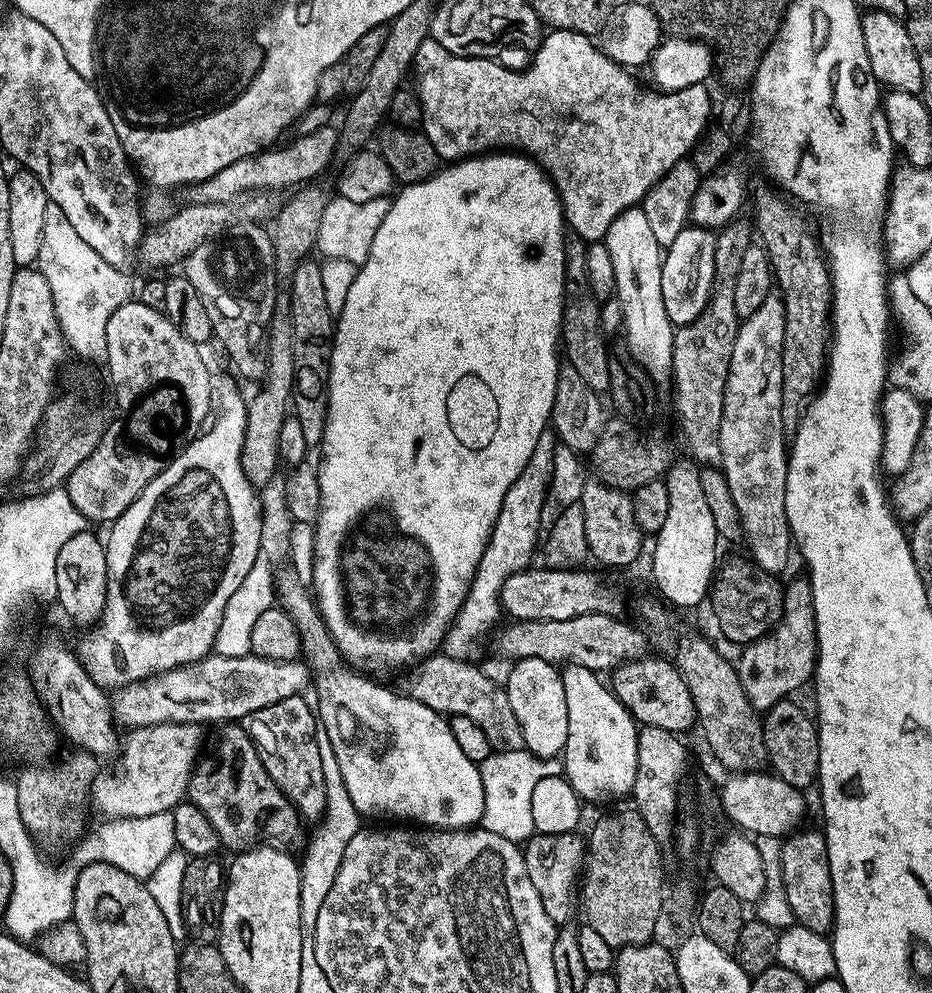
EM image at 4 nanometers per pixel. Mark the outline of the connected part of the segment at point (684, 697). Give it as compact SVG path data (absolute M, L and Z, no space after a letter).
M648 654L639 660L618 665L610 679L611 692L622 706L628 708L638 725L660 727L668 732L683 734L691 724L693 726L697 723L694 698L671 659L655 660Z

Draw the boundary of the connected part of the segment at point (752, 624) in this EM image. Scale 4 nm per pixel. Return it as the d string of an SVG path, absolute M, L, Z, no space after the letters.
M751 559L732 560L729 564L721 563L715 573L710 589L710 603L712 602L712 612L716 615L716 620L720 623L720 632L732 644L747 646L756 640L761 640L763 636L769 635L780 620L780 615L784 609L784 588L779 584L777 577L771 572L762 570Z

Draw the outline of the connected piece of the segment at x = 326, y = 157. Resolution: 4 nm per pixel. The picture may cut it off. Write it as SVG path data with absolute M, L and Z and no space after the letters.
M324 124L321 128L316 128L313 132L308 132L305 136L300 136L297 140L289 142L285 148L273 146L265 151L257 152L254 156L247 156L206 178L198 185L199 203L201 204L232 204L239 196L244 196L247 192L251 194L273 194L280 192L283 188L293 189L295 186L304 186L315 176L320 176L328 168L328 163L335 158L336 152L340 148L339 131L330 125Z

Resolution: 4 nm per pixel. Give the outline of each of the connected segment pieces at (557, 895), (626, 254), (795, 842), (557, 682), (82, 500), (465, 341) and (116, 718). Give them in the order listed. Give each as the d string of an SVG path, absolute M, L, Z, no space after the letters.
M579 831L566 834L536 834L522 848L526 874L530 874L530 882L534 882L538 898L542 898L542 907L546 909L552 923L557 926L567 925L571 921L568 919L578 912L577 905L576 908L572 905L572 899L575 896L577 899L578 873L586 860L586 840L580 835Z
M643 207L627 208L614 218L604 236L612 259L615 278L615 297L620 304L624 342L631 354L646 369L655 385L667 385L672 377L673 338L675 327L666 314L662 300L661 262L664 249L655 240Z
M801 827L791 833L780 845L780 873L786 890L786 902L790 902L790 910L794 914L796 923L808 927L812 931L823 934L831 933L834 918L834 890L830 882L830 862L826 854L826 842L823 831Z
M545 659L517 660L504 687L514 716L522 726L525 749L539 758L559 757L568 738L567 705L560 673L557 665L550 664Z
M109 423L94 454L90 454L90 458L86 458L82 466L78 466L68 475L66 481L68 497L84 516L85 521L117 520L128 509L130 502L134 502L134 498L138 498L138 494L142 494L142 490L146 490L148 483L160 473L161 457L137 450L127 443L124 445L123 440L126 440L126 436L121 425L119 428L118 425Z
M500 150L495 154L481 154L466 160L457 160L441 167L429 180L417 184L401 187L395 193L390 210L378 226L378 234L374 234L374 246L370 246L370 254L366 262L359 265L354 278L354 286L350 286L346 294L346 306L342 306L340 315L335 317L334 331L332 333L332 357L330 358L331 370L328 372L328 417L322 453L324 457L318 465L320 481L320 516L315 522L316 545L314 546L313 578L311 587L314 589L316 607L320 610L320 617L332 635L336 649L343 657L348 657L356 664L368 664L374 668L404 668L415 666L427 656L433 655L441 647L448 628L460 612L472 587L472 580L476 577L476 567L488 545L488 539L496 525L498 514L502 510L502 498L510 486L514 486L515 479L521 474L523 467L530 460L534 446L538 443L544 430L549 427L554 410L554 390L558 390L558 370L562 363L558 355L558 345L562 340L562 325L564 323L564 302L566 299L566 281L564 278L564 246L566 243L566 221L564 207L560 205L560 196L552 179L544 172L543 168L530 156L525 156L515 150Z
M215 652L209 653L198 662L176 667L174 670L159 672L150 679L135 680L133 683L115 689L109 704L112 708L113 721L127 729L145 728L148 725L162 724L199 724L206 722L240 722L258 710L272 706L285 698L303 693L310 684L310 668L303 659L292 661L272 661L253 654L226 658Z

